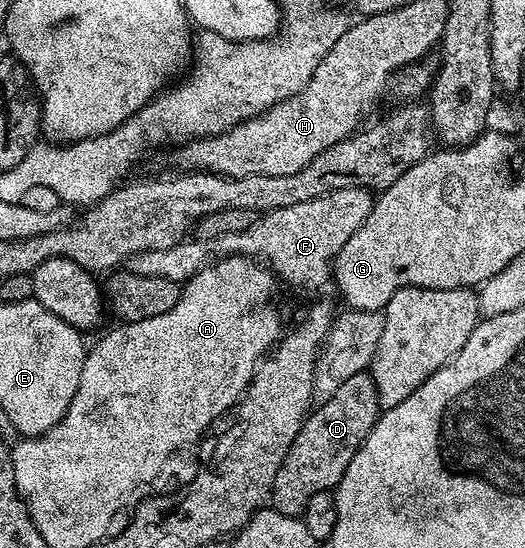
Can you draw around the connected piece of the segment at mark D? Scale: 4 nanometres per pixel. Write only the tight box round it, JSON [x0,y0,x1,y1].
[272,372,379,518]

